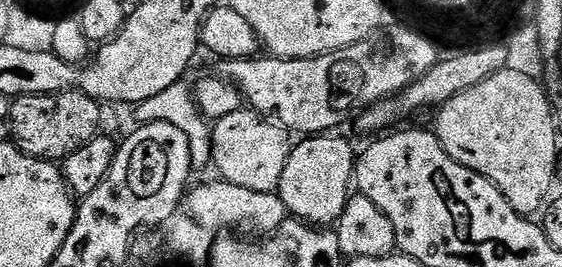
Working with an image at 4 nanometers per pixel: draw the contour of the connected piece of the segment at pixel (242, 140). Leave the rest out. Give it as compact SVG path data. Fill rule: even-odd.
M242 111L235 115L227 115L227 119L219 119L213 126L213 165L221 172L220 180L237 187L245 187L250 191L276 193L283 179L283 167L287 167L287 159L291 152L290 134L280 124L266 119L252 111Z

